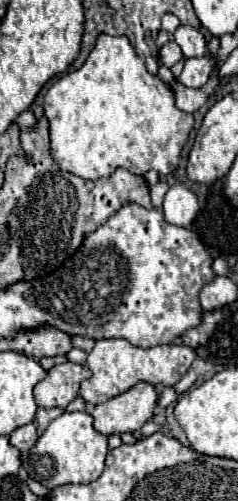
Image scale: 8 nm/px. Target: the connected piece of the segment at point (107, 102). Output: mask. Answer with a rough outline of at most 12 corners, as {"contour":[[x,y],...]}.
{"contour":[[126,37],[44,95],[84,179],[176,171],[194,127]]}

